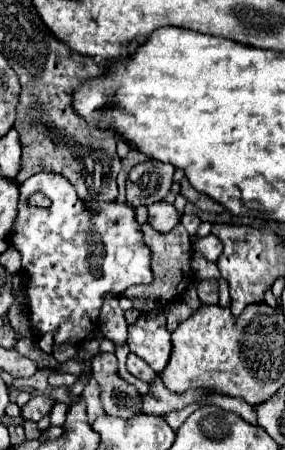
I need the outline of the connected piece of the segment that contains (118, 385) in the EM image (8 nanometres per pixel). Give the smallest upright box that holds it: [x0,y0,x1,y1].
[93,352,141,420]

